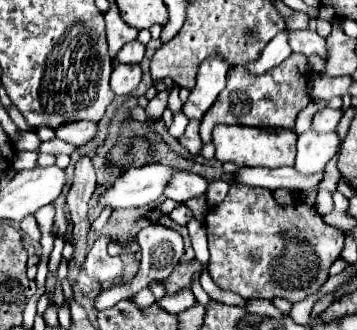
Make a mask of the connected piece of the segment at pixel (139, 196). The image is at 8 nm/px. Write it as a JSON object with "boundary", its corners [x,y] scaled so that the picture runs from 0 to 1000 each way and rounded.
{"boundary":[[[417,497],[384,515],[356,515],[289,588],[283,618],[317,636],[429,618],[457,594],[457,576],[468,570],[468,552],[479,545],[485,521],[501,515],[462,497]]]}

